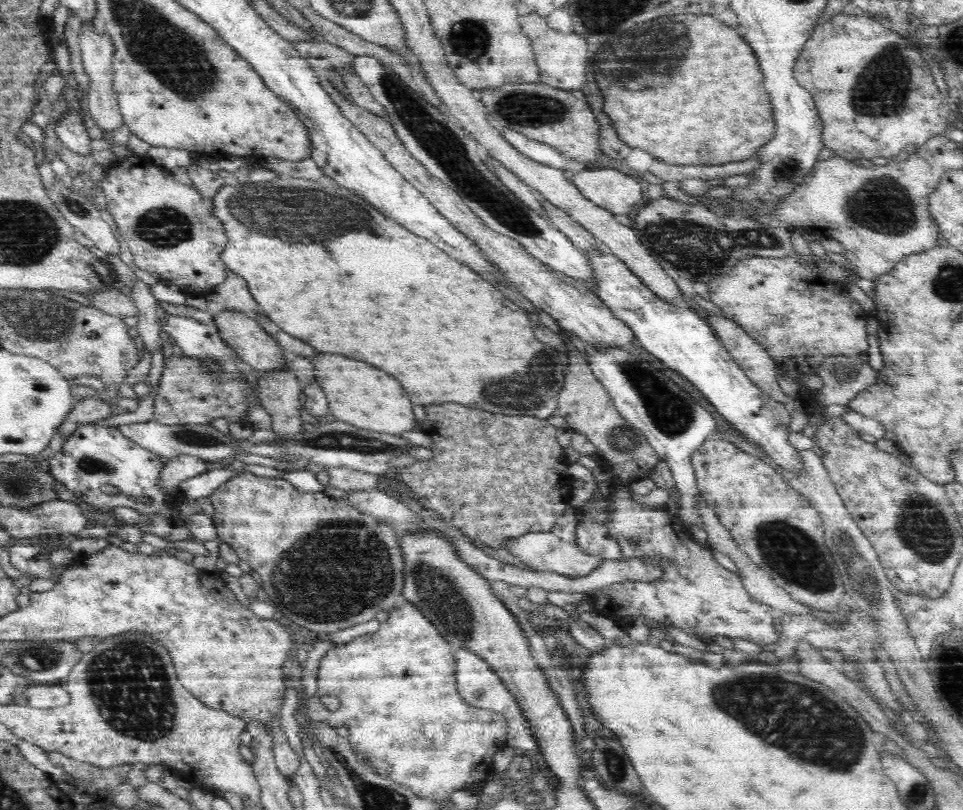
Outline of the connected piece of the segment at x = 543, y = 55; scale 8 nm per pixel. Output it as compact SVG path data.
M536 12L520 15L519 21L522 31L531 41L531 50L535 54L540 70L540 83L565 91L572 91L584 86L590 67L590 51L583 36L553 30L548 26L547 20Z

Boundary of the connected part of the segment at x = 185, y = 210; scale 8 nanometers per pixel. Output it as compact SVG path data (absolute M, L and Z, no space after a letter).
M144 157L127 158L105 169L98 182L105 199L106 210L114 218L117 230L122 234L133 254L133 262L145 273L158 273L159 278L182 290L193 288L206 294L226 280L227 266L221 254L229 239L223 224L200 201L200 193L193 186L185 186L174 180L172 174Z

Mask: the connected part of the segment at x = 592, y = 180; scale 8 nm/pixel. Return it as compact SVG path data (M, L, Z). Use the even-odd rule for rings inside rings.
M589 168L570 176L588 199L613 215L627 215L643 197L642 184L614 168Z

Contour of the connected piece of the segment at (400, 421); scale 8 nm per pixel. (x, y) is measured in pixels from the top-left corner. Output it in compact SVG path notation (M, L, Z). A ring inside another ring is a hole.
M322 354L312 360L315 382L324 389L330 415L358 428L392 435L412 432L416 429L416 419L412 412L410 398L406 398L402 386L386 372L368 366L360 360L350 360L338 354Z

